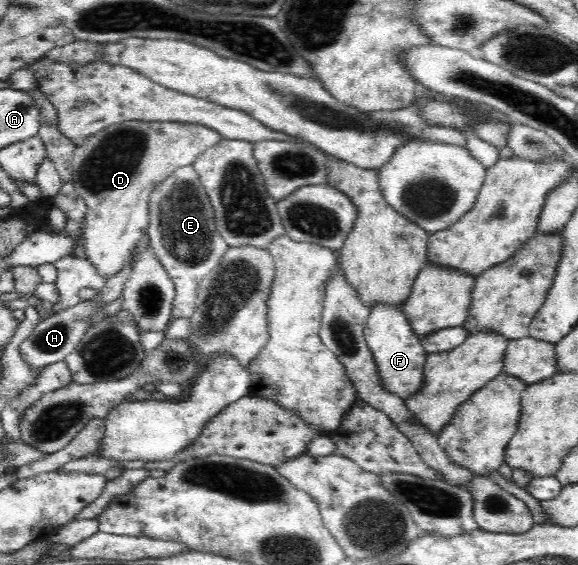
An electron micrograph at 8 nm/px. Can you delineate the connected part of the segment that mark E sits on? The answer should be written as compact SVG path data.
M192 164L180 167L172 175L169 175L168 179L165 179L153 189L148 209L150 220L147 234L151 246L153 246L157 258L161 260L161 265L166 269L176 287L172 303L172 318L190 318L195 313L197 287L199 287L201 279L220 265L223 255L229 251L230 246L217 230L213 204L208 201L205 187L201 184L200 176Z

